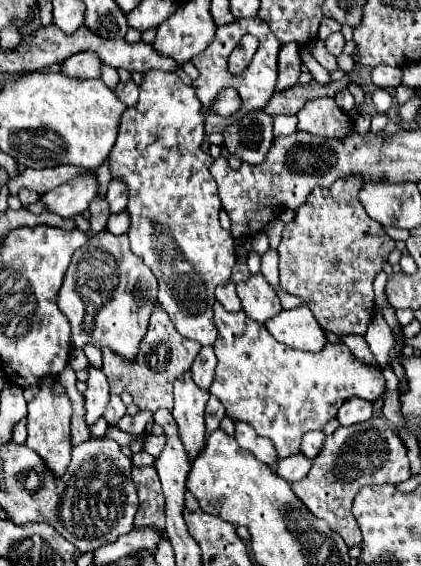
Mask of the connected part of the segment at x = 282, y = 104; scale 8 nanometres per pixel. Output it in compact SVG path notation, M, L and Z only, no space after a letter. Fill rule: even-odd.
M349 75L341 81L333 81L331 85L323 87L321 83L313 83L313 85L293 85L291 89L283 91L283 93L275 93L271 97L271 101L267 103L265 111L269 115L279 115L279 113L297 113L309 99L315 99L315 97L335 97L335 93L343 87L347 87L349 83Z

